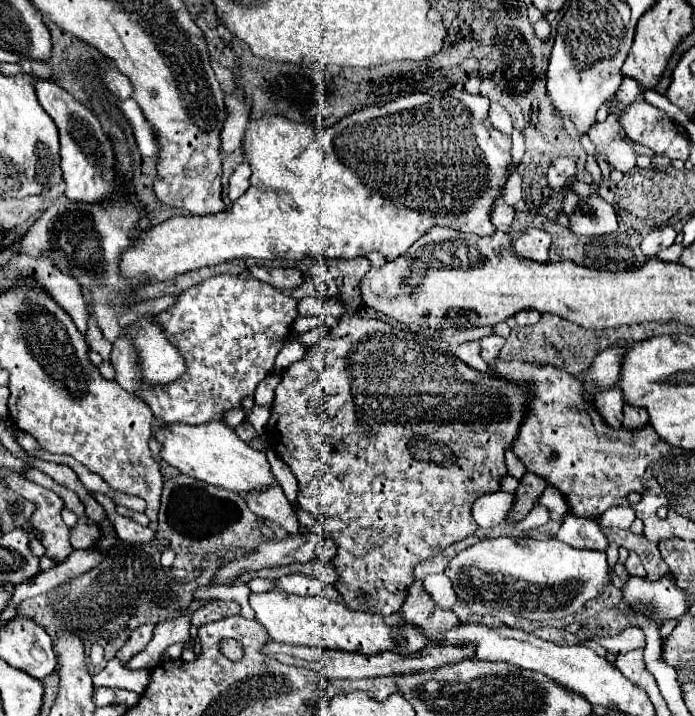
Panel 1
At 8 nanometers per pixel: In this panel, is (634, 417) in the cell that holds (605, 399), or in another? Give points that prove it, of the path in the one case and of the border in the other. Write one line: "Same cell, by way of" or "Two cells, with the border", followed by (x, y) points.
Two cells, with the border (622, 425), (624, 420), (623, 406), (626, 403)

